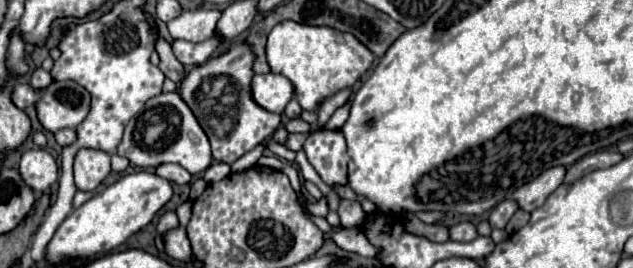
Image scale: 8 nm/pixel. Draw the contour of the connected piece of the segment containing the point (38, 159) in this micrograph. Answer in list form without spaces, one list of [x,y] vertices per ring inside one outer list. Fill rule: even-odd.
[[[45,148],[27,150],[21,158],[19,172],[35,192],[47,192],[57,182],[57,162]]]

